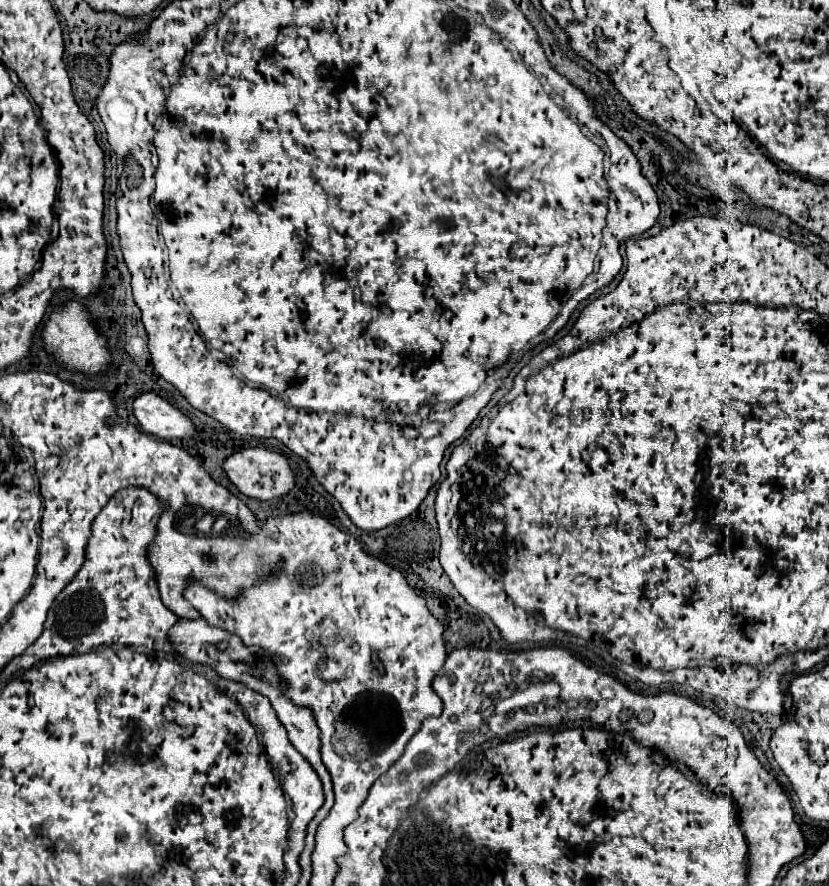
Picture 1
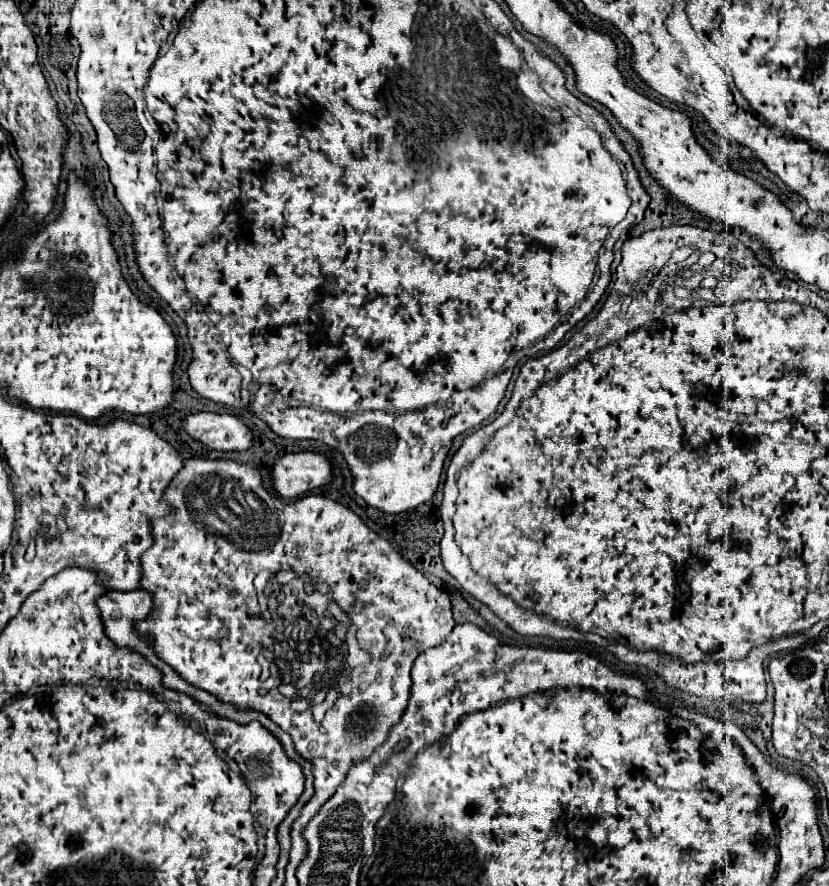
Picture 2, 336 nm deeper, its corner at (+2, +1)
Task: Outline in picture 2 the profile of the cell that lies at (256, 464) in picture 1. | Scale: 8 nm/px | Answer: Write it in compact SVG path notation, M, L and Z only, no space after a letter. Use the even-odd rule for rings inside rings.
M318 452L286 454L274 462L272 480L276 492L286 498L300 498L316 488L330 484L334 478L332 464Z

